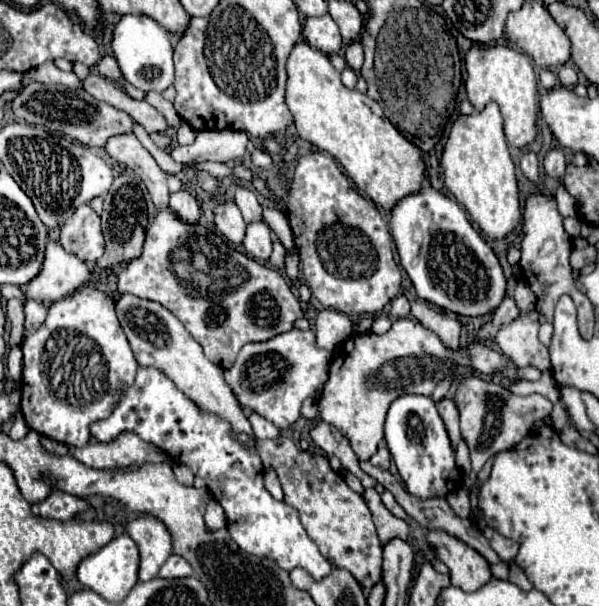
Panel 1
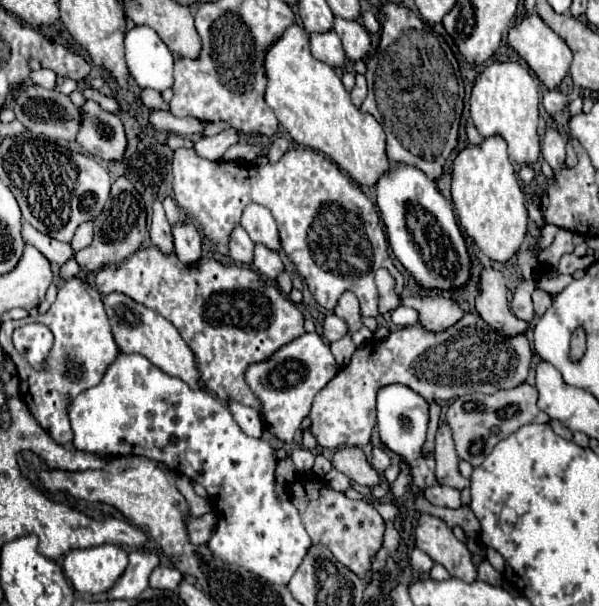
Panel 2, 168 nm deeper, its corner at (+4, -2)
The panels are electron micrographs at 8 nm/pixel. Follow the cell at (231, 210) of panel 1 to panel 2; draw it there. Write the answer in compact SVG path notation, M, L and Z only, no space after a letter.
M238 225L234 227L234 231L230 233L230 247L228 247L228 255L236 261L236 263L252 263L252 253L254 253L254 241L246 235L246 231Z

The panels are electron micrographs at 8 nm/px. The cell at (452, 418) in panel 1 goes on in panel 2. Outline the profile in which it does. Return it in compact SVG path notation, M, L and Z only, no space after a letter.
M446 423L438 427L436 439L434 439L434 457L436 457L436 481L440 485L448 485L454 489L464 489L470 487L470 479L460 475L458 471L458 455L454 451L454 441L452 441L452 431Z

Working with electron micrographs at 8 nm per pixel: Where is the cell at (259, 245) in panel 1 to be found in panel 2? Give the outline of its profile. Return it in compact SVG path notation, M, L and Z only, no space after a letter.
M256 243L256 247L254 247L254 267L262 273L262 275L266 275L268 279L276 279L276 275L282 271L282 261L280 261L280 257L278 257L278 253L276 251L270 251L266 245L262 245L262 243Z

